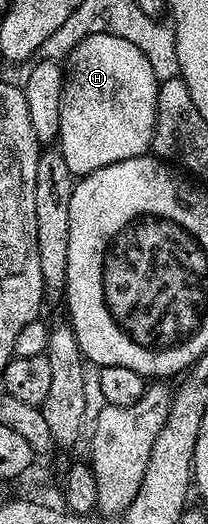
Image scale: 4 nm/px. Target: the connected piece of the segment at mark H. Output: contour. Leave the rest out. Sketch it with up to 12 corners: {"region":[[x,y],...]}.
{"region":[[116,34],[71,50],[56,144],[75,178],[151,151],[159,83]]}

